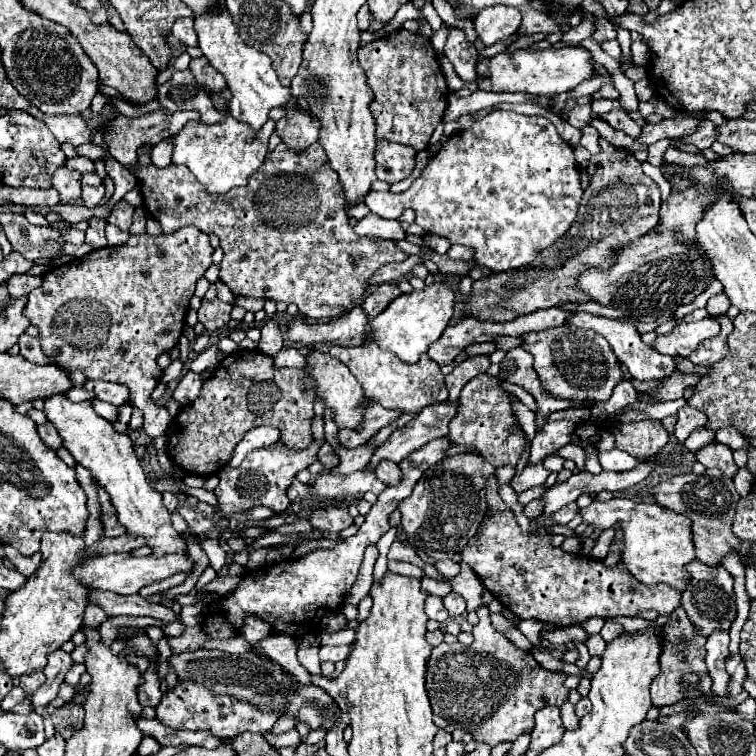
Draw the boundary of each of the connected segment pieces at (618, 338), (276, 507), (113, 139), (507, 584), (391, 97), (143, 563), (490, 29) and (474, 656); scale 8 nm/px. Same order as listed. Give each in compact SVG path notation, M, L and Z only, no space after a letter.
M569 312L569 316L565 318L567 326L577 326L577 328L585 328L585 330L595 330L597 334L601 334L603 338L607 338L607 342L611 344L613 352L617 354L619 362L627 366L629 374L635 380L651 380L651 378L667 378L669 374L673 374L673 358L671 356L663 356L657 354L657 350L653 350L651 346L647 346L637 328L633 324L623 324L619 320L611 320L611 318L603 318L603 316L593 316L587 312Z
M325 438L323 440L314 439L311 446L305 450L289 450L281 444L273 444L269 448L253 450L239 468L225 466L219 472L219 486L215 488L219 516L227 518L229 514L245 512L253 506L265 506L265 508L273 510L275 514L285 512L289 508L289 502L283 502L283 494L291 486L297 472L308 468L317 461L317 452L323 443L325 443Z
M157 110L153 114L145 114L141 118L125 118L125 116L117 116L115 120L111 120L107 124L107 130L105 130L105 142L109 144L109 154L119 162L123 164L125 168L135 168L139 158L137 158L137 148L143 144L143 142L151 142L151 144L157 144L161 142L163 138L171 136L171 134L177 134L181 130L181 126L187 122L187 120L199 120L199 116L195 112L175 112L175 114L169 114L167 110Z
M491 476L487 480L487 504L489 508L495 510L493 518L485 522L481 538L473 546L465 546L461 556L463 560L473 568L473 572L479 574L483 580L485 588L499 598L499 602L509 608L515 616L519 618L533 618L539 622L553 624L557 628L561 626L571 626L571 624L581 624L589 618L607 618L607 616L639 616L645 610L655 610L661 616L669 616L681 600L681 592L673 590L673 586L665 584L655 584L655 586L645 586L637 582L623 566L613 566L607 568L603 562L585 556L585 554L569 554L563 552L561 548L551 546L551 536L533 536L521 532L521 528L515 522L515 516L511 508L499 498L497 494L497 480Z
M397 30L385 38L373 40L359 48L359 64L367 74L367 84L373 92L373 116L377 120L377 136L389 142L399 142L413 146L415 150L423 150L429 144L429 138L437 124L443 120L443 112L447 108L449 88L445 76L441 74L441 66L437 60L437 52L433 50L431 42L423 34L413 34L409 30Z
M109 554L109 556L89 558L89 562L81 562L81 566L77 566L77 578L81 578L85 586L127 596L127 594L137 594L143 586L149 586L157 580L165 580L177 572L189 572L189 570L193 570L193 562L189 560L187 554L167 554L163 558L153 558L153 556L135 558L131 554Z
M501 4L481 10L473 20L475 32L485 46L507 40L509 36L515 34L519 24L521 24L521 12L517 8Z
M485 604L477 608L477 616L479 622L471 646L443 642L433 648L427 662L425 686L437 716L455 728L471 732L477 742L487 742L493 748L499 742L513 742L519 734L529 732L535 712L545 706L563 706L569 690L563 686L563 674L541 668L531 652L519 650L493 628Z

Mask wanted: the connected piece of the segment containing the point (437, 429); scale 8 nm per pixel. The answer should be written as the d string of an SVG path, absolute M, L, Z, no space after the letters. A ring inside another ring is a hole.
M441 402L421 410L409 424L395 430L387 438L387 442L375 450L369 462L369 470L373 472L383 460L399 464L403 458L407 458L413 450L421 448L423 444L447 436L447 424L455 416L455 412L457 402Z

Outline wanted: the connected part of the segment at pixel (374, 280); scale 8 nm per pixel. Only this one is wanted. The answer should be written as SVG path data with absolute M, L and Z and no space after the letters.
M409 256L407 260L403 262L397 262L397 264L387 264L383 268L377 270L377 274L371 276L371 284L383 284L383 282L397 282L399 278L405 278L407 274L411 274L411 270L415 266L423 266L423 258L419 256Z

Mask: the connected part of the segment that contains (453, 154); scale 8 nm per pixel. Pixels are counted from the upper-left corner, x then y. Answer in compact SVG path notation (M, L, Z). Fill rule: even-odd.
M495 110L479 118L469 130L451 136L441 150L431 156L421 176L407 192L371 192L365 204L373 214L388 220L396 220L403 210L413 208L417 212L415 224L425 232L443 236L451 244L471 248L477 264L503 272L531 264L541 250L555 244L575 222L581 196L583 190L573 148L561 140L555 126L541 116Z

